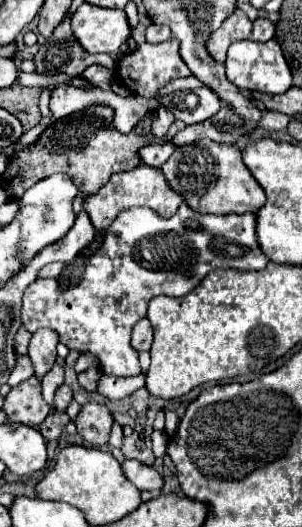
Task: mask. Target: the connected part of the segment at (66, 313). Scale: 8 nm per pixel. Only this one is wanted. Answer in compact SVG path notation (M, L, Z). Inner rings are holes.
M185 202L179 206L179 210L171 216L171 218L159 218L151 208L127 208L123 210L115 222L107 228L105 232L105 240L101 244L101 248L89 258L85 270L83 270L83 278L79 280L79 284L71 286L71 288L65 288L61 290L59 282L55 278L37 278L33 284L29 284L29 288L25 290L25 296L23 296L23 310L21 310L21 320L23 320L23 326L29 330L29 332L35 332L37 328L51 328L59 334L59 340L69 348L69 350L77 350L77 352L89 352L89 354L95 354L99 358L99 364L101 364L101 370L103 374L109 374L109 376L137 376L141 374L141 368L139 368L139 358L137 358L137 352L131 348L131 328L141 320L145 318L147 314L147 306L149 306L149 300L155 298L155 296L161 296L161 294L167 294L167 296L185 296L189 294L209 272L213 270L225 270L225 268L235 268L235 270L263 270L267 266L269 260L265 260L265 254L261 252L259 244L257 244L257 236L255 236L255 224L257 224L257 218L255 214L241 214L241 216L205 216L205 214L199 214L199 212L193 212Z

